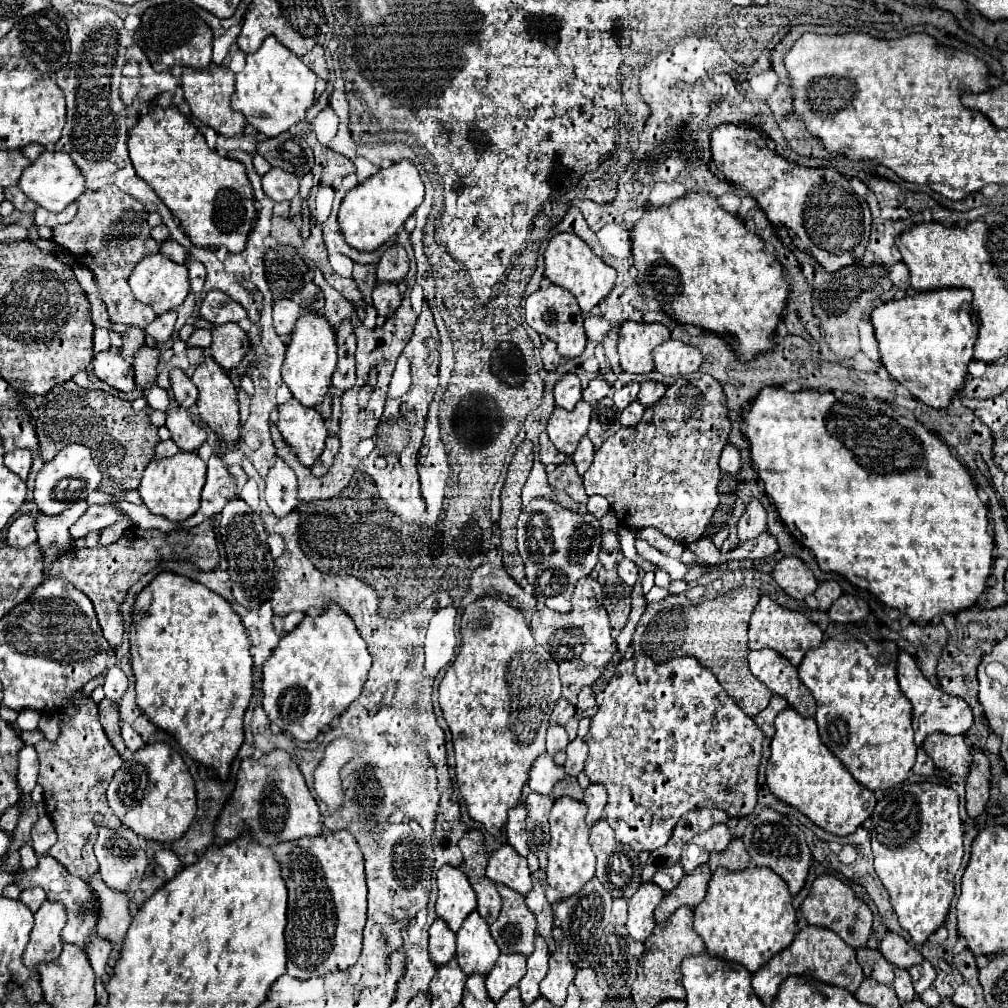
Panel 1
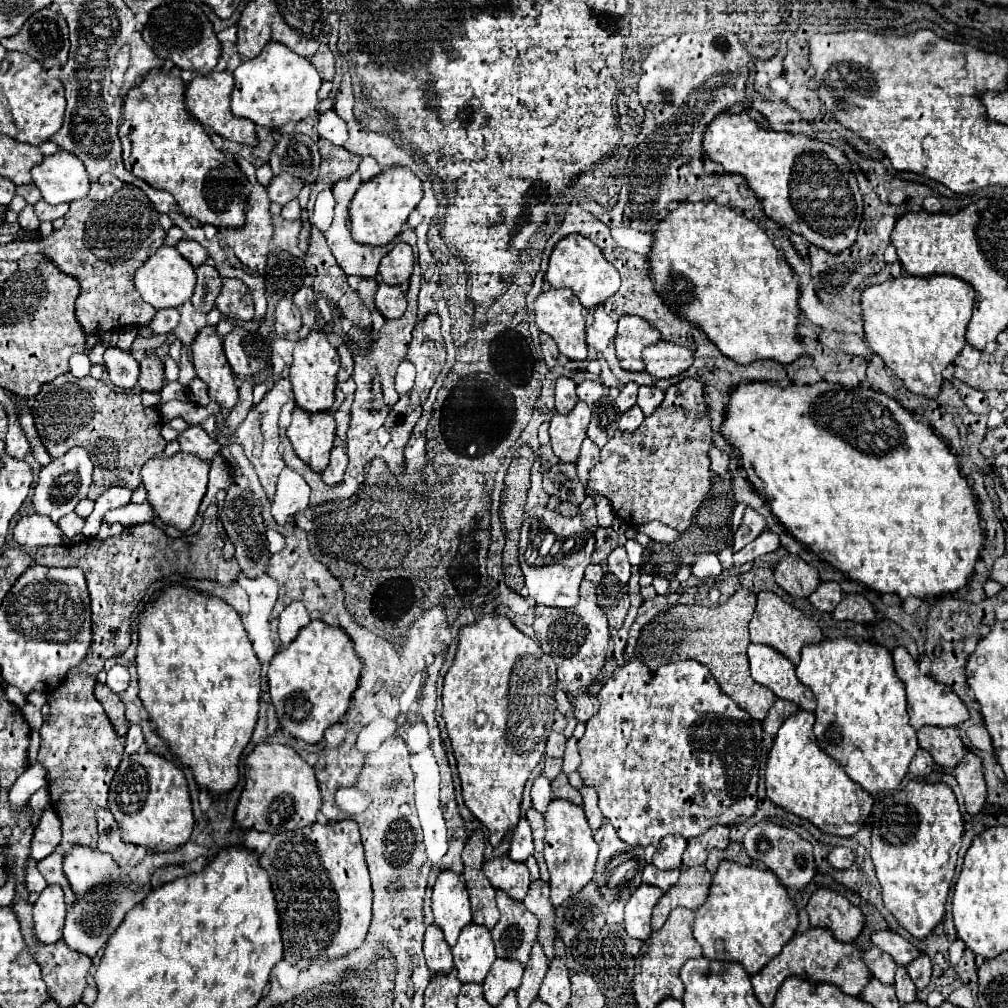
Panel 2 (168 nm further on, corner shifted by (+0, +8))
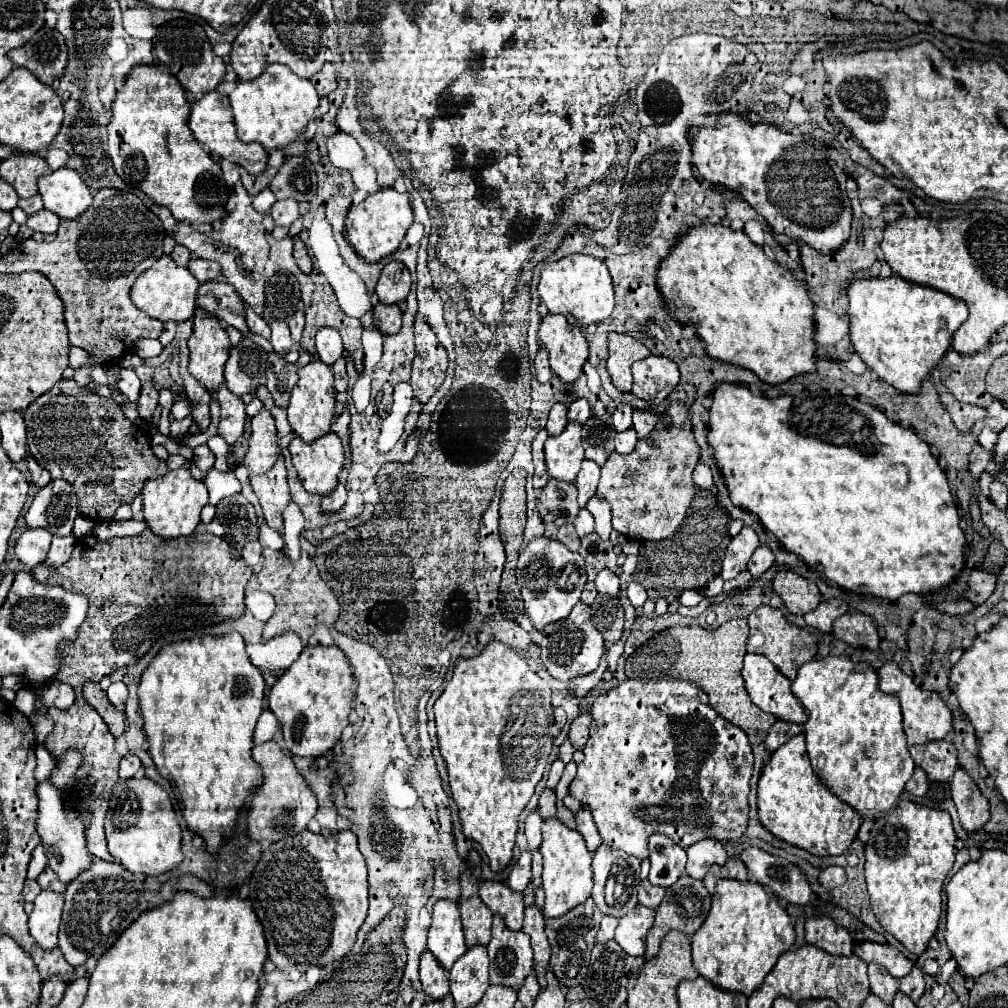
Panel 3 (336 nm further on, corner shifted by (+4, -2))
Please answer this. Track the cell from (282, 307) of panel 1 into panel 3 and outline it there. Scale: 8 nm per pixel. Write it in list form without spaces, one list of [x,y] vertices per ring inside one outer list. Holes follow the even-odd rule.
[[[276,319],[270,327],[272,327],[270,343],[272,343],[274,351],[280,353],[280,355],[288,353],[290,347],[292,347],[292,337],[290,337],[290,329],[288,329],[286,321],[284,321],[284,319]]]

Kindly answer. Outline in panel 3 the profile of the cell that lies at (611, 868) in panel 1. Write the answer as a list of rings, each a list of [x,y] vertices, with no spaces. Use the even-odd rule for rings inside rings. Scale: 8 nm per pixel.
[[[602,843],[598,847],[598,851],[594,851],[594,861],[592,861],[592,869],[594,869],[594,887],[592,887],[592,899],[594,903],[600,907],[600,911],[604,915],[614,915],[614,917],[622,917],[626,915],[630,909],[636,907],[638,899],[638,883],[640,883],[640,859],[626,855],[624,851],[614,851],[612,847],[608,847],[606,843]]]

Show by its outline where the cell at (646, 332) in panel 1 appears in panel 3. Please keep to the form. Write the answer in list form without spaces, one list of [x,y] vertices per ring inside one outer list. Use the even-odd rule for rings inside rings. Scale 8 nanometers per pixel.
[[[626,333],[608,335],[608,373],[618,391],[632,391],[632,363],[646,359],[650,355],[648,347]]]

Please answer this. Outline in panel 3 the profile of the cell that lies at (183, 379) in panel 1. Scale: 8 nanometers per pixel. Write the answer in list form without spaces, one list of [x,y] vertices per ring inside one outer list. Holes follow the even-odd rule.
[[[198,403],[192,407],[192,417],[198,423],[198,427],[204,431],[210,423],[210,413],[208,413],[208,405],[206,403]]]

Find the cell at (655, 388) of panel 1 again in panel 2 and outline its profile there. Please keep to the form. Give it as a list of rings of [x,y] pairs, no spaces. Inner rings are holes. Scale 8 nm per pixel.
[[[640,387],[640,393],[638,393],[638,407],[644,411],[644,415],[652,415],[658,405],[662,403],[664,399],[664,393],[656,387]]]

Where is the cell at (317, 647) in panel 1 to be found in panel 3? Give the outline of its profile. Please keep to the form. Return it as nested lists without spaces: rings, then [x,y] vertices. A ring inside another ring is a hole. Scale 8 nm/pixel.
[[[318,643],[302,649],[300,657],[278,677],[268,695],[270,711],[278,717],[284,745],[292,755],[320,757],[340,741],[352,709],[352,685],[354,675],[340,647]]]

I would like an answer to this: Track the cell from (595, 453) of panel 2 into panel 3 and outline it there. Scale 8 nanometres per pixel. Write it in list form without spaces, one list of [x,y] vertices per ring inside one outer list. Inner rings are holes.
[[[584,459],[582,461],[582,469],[574,481],[574,485],[578,487],[578,503],[580,507],[586,505],[586,501],[596,493],[596,485],[598,485],[598,477],[600,477],[600,465]]]

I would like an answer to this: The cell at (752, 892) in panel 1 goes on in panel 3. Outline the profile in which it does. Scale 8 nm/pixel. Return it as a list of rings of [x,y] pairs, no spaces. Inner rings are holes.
[[[718,879],[712,909],[702,927],[692,935],[692,959],[702,977],[726,991],[750,995],[772,971],[778,957],[792,949],[794,927],[776,895],[754,881]]]

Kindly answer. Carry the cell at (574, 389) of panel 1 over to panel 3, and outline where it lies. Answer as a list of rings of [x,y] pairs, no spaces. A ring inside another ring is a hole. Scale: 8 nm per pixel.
[[[556,403],[556,405],[550,409],[548,425],[546,425],[546,431],[548,431],[550,435],[558,435],[558,433],[562,433],[562,429],[564,429],[566,423],[568,423],[566,413],[568,413],[568,407],[566,407],[564,403]]]

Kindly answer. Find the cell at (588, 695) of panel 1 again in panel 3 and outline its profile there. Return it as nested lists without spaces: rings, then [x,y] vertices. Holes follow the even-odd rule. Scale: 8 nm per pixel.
[[[588,711],[580,713],[572,723],[570,723],[570,741],[576,749],[582,749],[588,739],[588,727],[590,727],[592,715]]]

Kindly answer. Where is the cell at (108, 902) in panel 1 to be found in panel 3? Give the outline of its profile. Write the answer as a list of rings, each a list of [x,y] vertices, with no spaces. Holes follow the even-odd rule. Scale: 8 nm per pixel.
[[[44,781],[42,785],[36,787],[36,795],[38,795],[38,819],[36,819],[36,829],[38,835],[46,847],[46,857],[48,857],[48,865],[52,867],[52,871],[58,875],[58,879],[68,885],[72,883],[80,873],[90,869],[92,863],[92,855],[86,847],[86,837],[84,837],[84,827],[78,819],[78,815],[68,815],[64,811],[64,793],[60,789],[56,789],[50,781]]]

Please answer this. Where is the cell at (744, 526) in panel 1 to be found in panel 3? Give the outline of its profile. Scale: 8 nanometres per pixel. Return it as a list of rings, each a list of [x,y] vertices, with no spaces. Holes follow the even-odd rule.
[[[744,527],[728,545],[720,573],[722,579],[734,579],[742,569],[746,569],[746,563],[758,545],[760,541],[756,531],[752,527]]]

